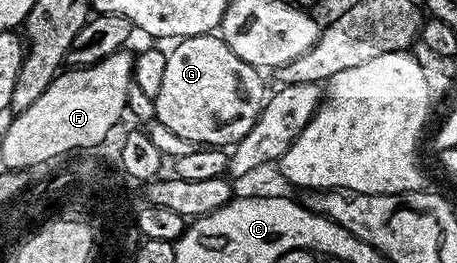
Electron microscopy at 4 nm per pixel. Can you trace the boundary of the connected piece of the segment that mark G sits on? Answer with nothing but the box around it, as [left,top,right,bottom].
[154,33,268,148]

